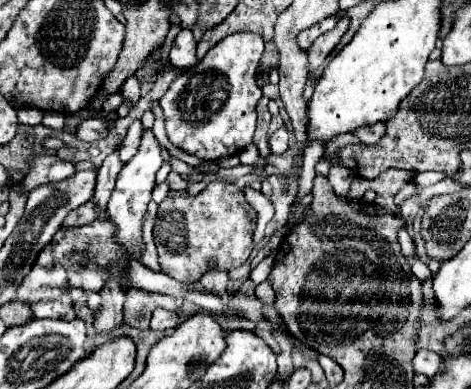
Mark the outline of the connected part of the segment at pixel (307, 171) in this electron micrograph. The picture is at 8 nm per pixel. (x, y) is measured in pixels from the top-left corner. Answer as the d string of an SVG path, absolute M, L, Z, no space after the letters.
M314 141L303 151L302 172L299 179L299 189L295 202L299 202L312 190L313 180L316 176L315 166L324 154L324 145Z

